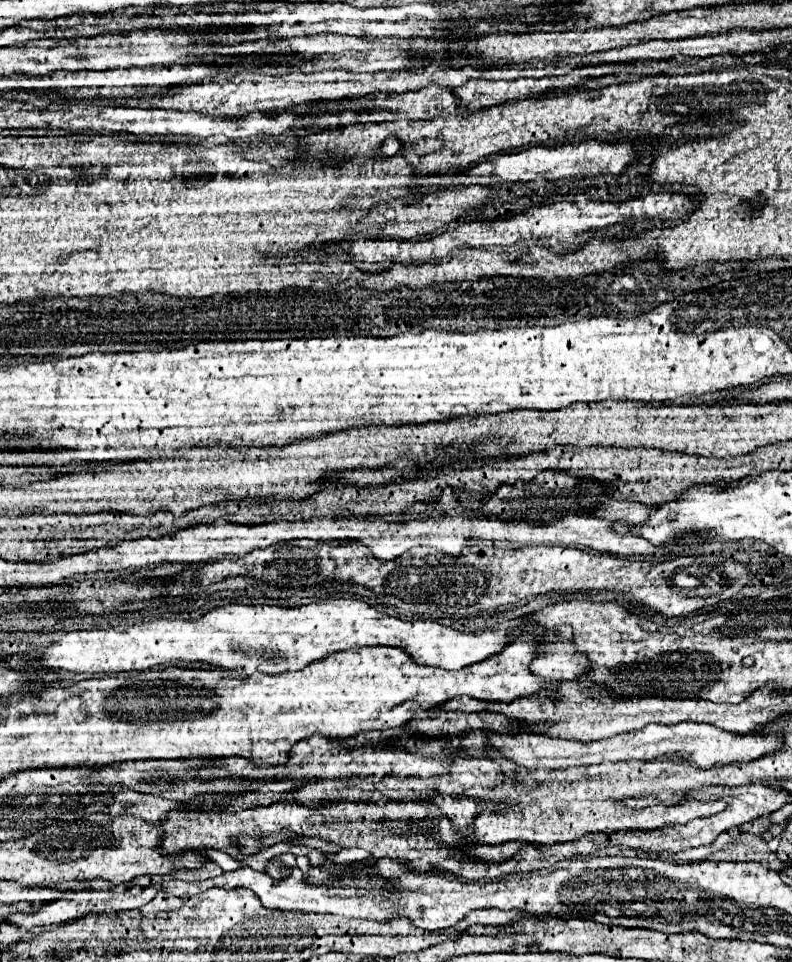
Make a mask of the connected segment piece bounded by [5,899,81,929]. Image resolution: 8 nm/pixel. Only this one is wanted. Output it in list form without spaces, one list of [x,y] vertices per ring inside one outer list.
[[[59,899],[45,903],[37,913],[11,913],[5,923],[17,925],[19,929],[31,929],[31,927],[43,927],[53,923],[65,923],[81,917],[79,903],[70,900]]]

